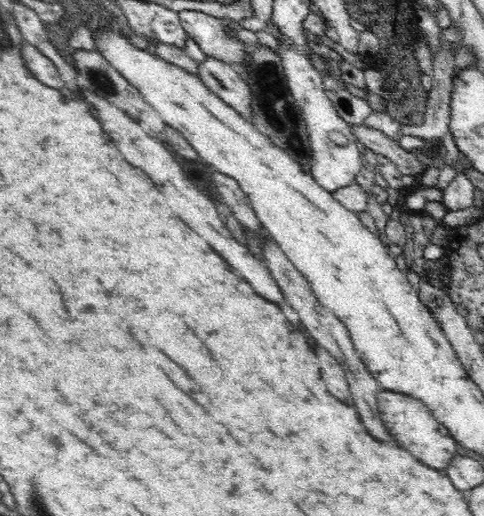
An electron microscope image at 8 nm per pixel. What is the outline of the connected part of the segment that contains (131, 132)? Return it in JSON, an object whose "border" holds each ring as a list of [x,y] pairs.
{"border":[[[86,88],[83,89],[83,97],[85,97],[88,104],[92,104],[96,110],[100,110],[98,114],[102,117],[98,121],[104,128],[104,132],[107,132],[114,139],[116,147],[128,159],[128,163],[138,165],[140,169],[144,169],[144,172],[152,178],[152,181],[163,194],[166,203],[175,215],[189,223],[197,235],[200,235],[228,265],[232,265],[234,269],[240,271],[242,277],[252,285],[252,289],[260,297],[264,297],[264,299],[268,299],[268,301],[272,301],[272,303],[276,303],[280,307],[288,306],[289,303],[287,303],[283,291],[278,285],[279,281],[276,281],[276,278],[271,274],[271,269],[263,261],[256,259],[244,240],[238,241],[232,236],[232,233],[230,233],[230,230],[220,217],[217,205],[192,183],[190,177],[186,175],[186,171],[182,169],[180,163],[174,158],[173,153],[166,149],[161,137],[152,134],[148,135],[136,120],[132,120],[124,111],[117,109],[106,99],[92,94]]]}

